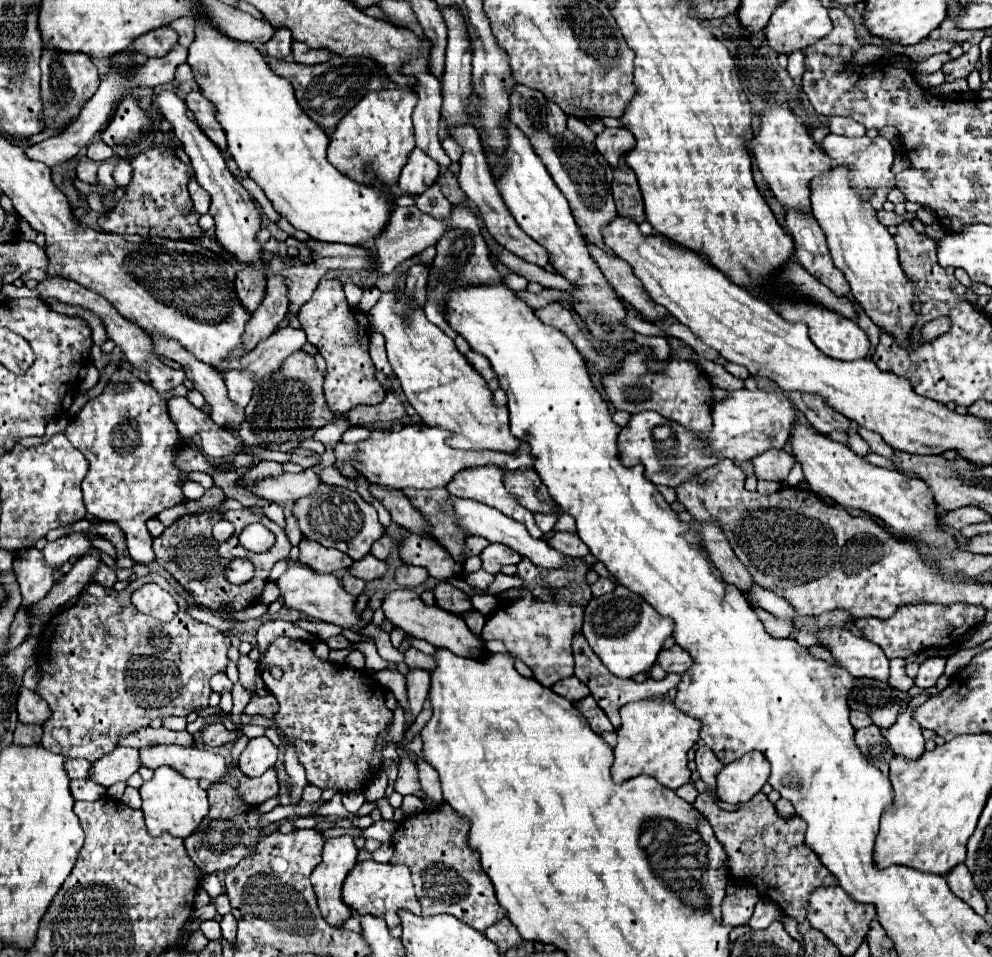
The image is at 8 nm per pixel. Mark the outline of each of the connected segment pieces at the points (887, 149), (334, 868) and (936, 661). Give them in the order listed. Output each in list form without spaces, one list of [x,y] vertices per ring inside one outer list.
[[[829,134],[821,140],[821,148],[825,150],[825,154],[833,160],[833,164],[845,164],[851,168],[851,184],[855,184],[855,188],[859,188],[859,196],[863,196],[863,200],[871,202],[875,210],[883,208],[883,202],[887,200],[887,194],[891,188],[895,188],[895,174],[891,172],[891,164],[893,164],[893,148],[889,144],[889,140],[875,136],[875,138],[847,138],[847,136],[837,136],[837,134]]]
[[[353,836],[329,838],[323,848],[323,862],[311,874],[311,884],[315,888],[319,912],[321,912],[323,920],[327,920],[327,924],[337,926],[337,928],[341,928],[343,922],[353,916],[351,908],[347,904],[343,904],[343,900],[341,900],[341,886],[343,886],[343,880],[349,874],[349,870],[355,866],[355,862],[357,862],[357,848],[353,844]]]
[[[927,658],[921,666],[919,666],[919,674],[915,678],[915,684],[923,690],[933,688],[937,678],[943,674],[945,668],[945,660],[943,658]]]

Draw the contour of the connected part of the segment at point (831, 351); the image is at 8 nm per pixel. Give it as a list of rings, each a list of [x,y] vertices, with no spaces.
[[[769,300],[767,304],[771,304],[771,308],[789,322],[805,322],[809,326],[809,338],[813,340],[813,344],[831,358],[857,360],[857,358],[865,358],[869,354],[869,338],[857,326],[855,320],[837,316],[837,312],[831,312],[829,308],[815,308],[815,304],[791,304],[789,300],[779,300],[779,304]]]

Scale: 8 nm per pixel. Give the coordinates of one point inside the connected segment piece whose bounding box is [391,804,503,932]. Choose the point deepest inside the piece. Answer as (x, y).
(448, 879)

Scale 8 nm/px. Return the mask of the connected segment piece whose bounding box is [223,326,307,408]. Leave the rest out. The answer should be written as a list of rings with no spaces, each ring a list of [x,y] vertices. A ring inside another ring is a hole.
[[[291,326],[273,332],[267,340],[261,340],[261,342],[255,346],[255,350],[251,350],[249,354],[243,356],[241,366],[239,366],[237,370],[231,370],[231,372],[223,374],[223,380],[225,380],[225,384],[227,384],[227,392],[229,392],[229,396],[231,396],[231,402],[233,402],[233,404],[239,404],[239,408],[245,408],[245,406],[249,404],[249,400],[251,400],[251,394],[253,394],[255,384],[257,384],[261,378],[271,376],[271,374],[283,364],[283,360],[285,360],[289,354],[301,350],[301,346],[303,346],[305,342],[307,342],[305,332],[303,332],[303,330],[295,330],[295,328],[291,328]]]

